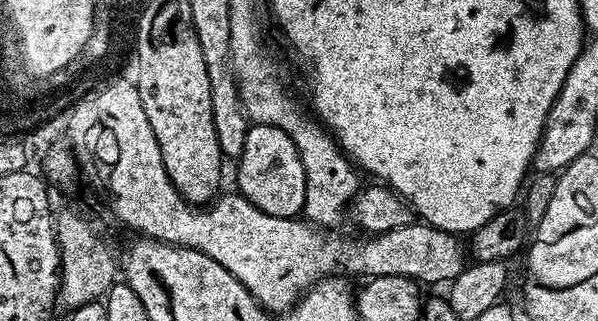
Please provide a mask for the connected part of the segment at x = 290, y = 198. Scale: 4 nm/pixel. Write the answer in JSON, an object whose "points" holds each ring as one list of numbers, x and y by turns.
{"points":[[252,124,246,134,246,146,242,146,242,154,235,161,236,184,239,195,246,197,255,208,270,214,274,218,286,218,291,220,299,217,304,209,306,198,306,174,302,166,302,158,298,154,292,136,286,134,278,126,269,124]]}

